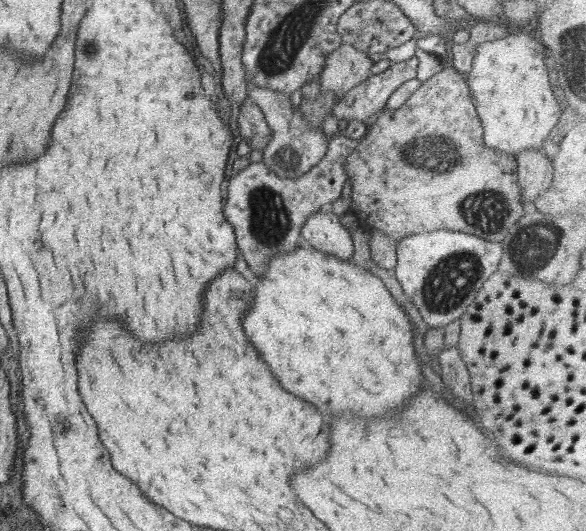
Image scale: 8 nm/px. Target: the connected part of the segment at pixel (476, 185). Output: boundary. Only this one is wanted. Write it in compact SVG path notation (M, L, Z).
M446 67L421 83L400 108L386 108L380 113L379 119L368 127L366 135L343 164L347 178L352 177L351 207L359 206L358 220L385 232L396 242L413 234L452 228L468 230L468 234L502 243L524 214L520 202L522 188L518 186L516 160L486 147L482 132L465 74L454 67Z

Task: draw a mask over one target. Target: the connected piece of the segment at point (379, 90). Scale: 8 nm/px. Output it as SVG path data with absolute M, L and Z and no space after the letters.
M416 56L398 63L391 63L390 66L382 73L371 74L364 82L352 87L342 99L333 106L333 114L339 119L341 127L352 120L366 122L370 115L380 113L386 107L390 95L403 82L414 79L418 70L418 58Z

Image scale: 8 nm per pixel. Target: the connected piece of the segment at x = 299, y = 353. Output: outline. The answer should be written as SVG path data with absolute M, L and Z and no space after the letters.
M309 245L297 246L290 252L278 253L275 254L275 257L270 257L265 273L262 277L258 277L258 282L252 291L254 292L254 306L248 310L248 314L242 320L246 336L250 338L254 348L260 352L260 356L266 360L266 364L272 368L272 372L276 374L280 384L286 390L290 390L292 394L298 394L306 402L312 402L314 406L318 406L318 410L324 416L332 416L332 414L340 414L340 412L348 412L352 416L360 416L360 412L362 412L362 416L382 416L386 412L396 414L398 408L420 390L420 384L424 378L422 378L420 364L418 364L416 352L414 352L415 326L408 320L408 314L400 309L388 288L382 284L382 280L376 278L374 274L370 274L366 268L342 262L339 258Z

